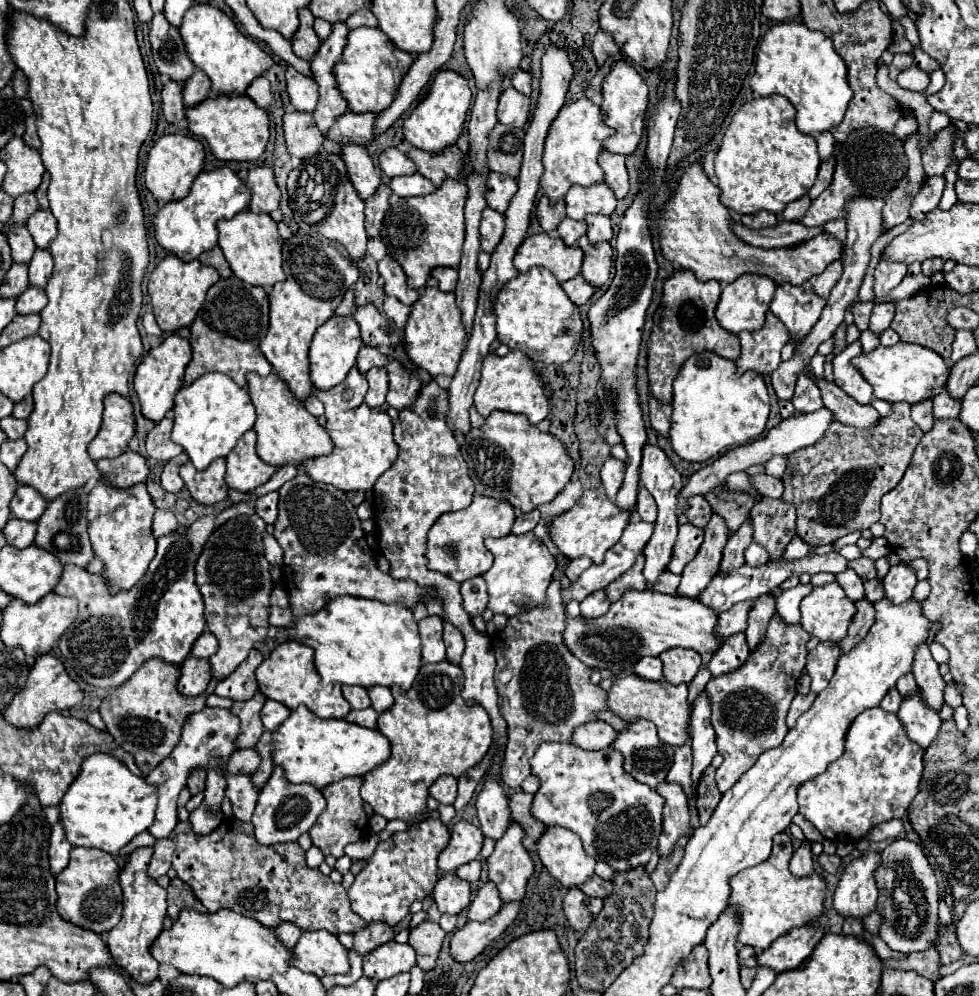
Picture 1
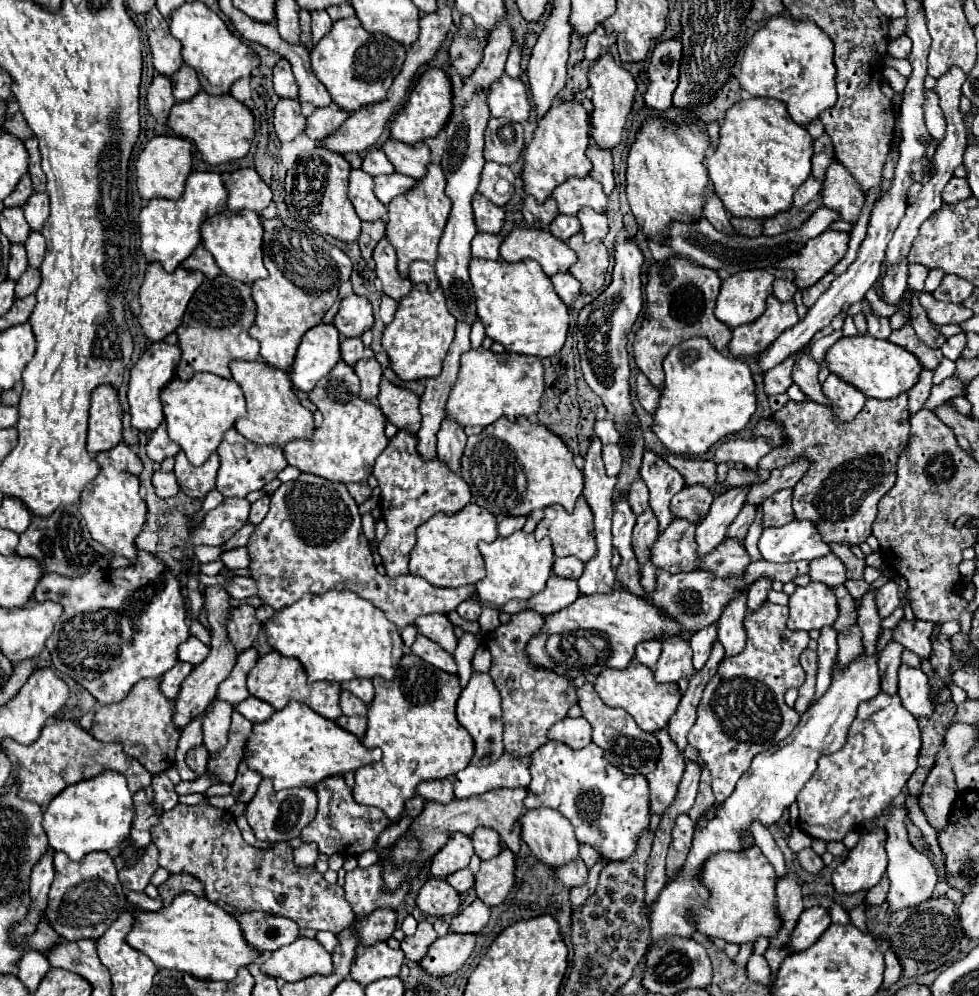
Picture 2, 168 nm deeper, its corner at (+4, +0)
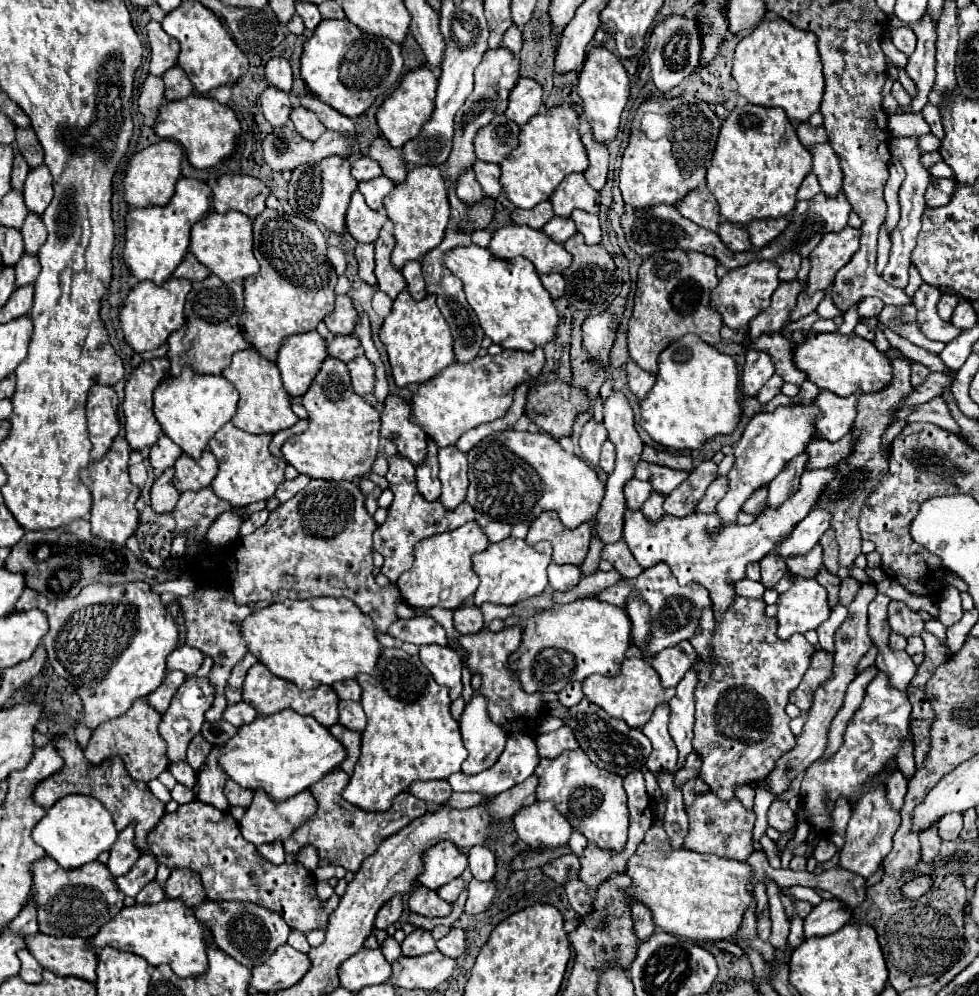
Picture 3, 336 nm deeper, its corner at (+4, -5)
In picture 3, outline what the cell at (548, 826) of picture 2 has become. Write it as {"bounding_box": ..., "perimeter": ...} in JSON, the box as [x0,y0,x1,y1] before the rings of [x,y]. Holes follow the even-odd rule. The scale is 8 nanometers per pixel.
{"bounding_box":[514,802,572,848],"perimeter":[[[534,802],[514,816],[516,834],[532,848],[558,848],[572,834],[570,822],[552,806],[552,802]]]}

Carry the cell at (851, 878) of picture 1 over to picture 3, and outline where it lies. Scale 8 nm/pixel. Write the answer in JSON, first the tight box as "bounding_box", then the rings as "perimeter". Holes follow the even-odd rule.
{"bounding_box":[840,786,900,878],"perimeter":[[[876,786],[874,790],[866,792],[854,802],[852,808],[852,818],[846,828],[846,844],[840,850],[840,868],[846,868],[850,872],[856,872],[864,878],[874,874],[880,866],[880,862],[888,856],[892,850],[892,836],[900,826],[900,814],[894,812],[888,806],[886,800],[886,788]]]}

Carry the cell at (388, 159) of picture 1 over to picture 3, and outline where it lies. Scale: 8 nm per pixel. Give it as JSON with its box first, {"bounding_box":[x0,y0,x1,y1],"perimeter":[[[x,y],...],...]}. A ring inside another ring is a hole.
{"bounding_box":[352,156,382,182],"perimeter":[[[360,156],[354,164],[352,164],[352,176],[360,182],[360,180],[372,180],[382,176],[380,166],[376,166],[376,162],[368,156]]]}

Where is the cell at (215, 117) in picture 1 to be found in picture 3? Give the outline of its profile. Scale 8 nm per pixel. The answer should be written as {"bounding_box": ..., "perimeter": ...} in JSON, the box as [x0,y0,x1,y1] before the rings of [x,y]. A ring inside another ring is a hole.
{"bounding_box":[154,94,240,168],"perimeter":[[[190,94],[188,98],[172,100],[158,110],[154,132],[158,138],[178,142],[186,150],[186,158],[194,168],[210,168],[232,154],[236,138],[240,134],[240,122],[236,114],[218,100],[210,96]]]}

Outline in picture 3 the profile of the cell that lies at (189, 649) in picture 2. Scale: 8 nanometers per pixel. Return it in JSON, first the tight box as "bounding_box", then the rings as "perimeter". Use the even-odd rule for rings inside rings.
{"bounding_box":[166,646,204,674],"perimeter":[[[178,646],[166,660],[166,668],[168,670],[180,670],[184,674],[196,674],[198,668],[202,666],[204,656],[200,654],[200,650],[188,648],[188,646]]]}

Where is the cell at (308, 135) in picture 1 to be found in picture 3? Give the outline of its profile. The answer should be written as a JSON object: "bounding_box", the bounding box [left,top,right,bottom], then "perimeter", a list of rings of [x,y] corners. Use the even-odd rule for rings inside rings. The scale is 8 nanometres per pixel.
{"bounding_box":[260,86,292,128],"perimeter":[[[268,86],[260,94],[260,104],[262,104],[262,112],[264,112],[266,120],[274,128],[282,128],[288,122],[290,112],[292,112],[290,94],[284,94],[282,90],[276,90],[274,86]]]}

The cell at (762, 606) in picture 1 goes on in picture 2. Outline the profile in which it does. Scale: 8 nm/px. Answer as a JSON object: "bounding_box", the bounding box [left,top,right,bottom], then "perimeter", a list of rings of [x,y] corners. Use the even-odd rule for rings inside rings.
{"bounding_box":[748,579,772,613],"perimeter":[[[760,579],[756,581],[750,589],[748,589],[748,609],[754,613],[760,605],[764,605],[768,601],[768,591],[772,589],[772,581],[770,579]]]}

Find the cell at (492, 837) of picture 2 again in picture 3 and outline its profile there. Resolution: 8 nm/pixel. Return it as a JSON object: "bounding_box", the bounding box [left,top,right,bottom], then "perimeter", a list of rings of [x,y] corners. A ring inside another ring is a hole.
{"bounding_box":[468,846,496,880],"perimeter":[[[474,846],[468,852],[468,868],[476,880],[492,880],[496,872],[496,858],[486,846]]]}

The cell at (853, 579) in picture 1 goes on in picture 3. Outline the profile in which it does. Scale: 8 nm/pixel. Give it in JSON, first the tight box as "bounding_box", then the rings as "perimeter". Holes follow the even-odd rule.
{"bounding_box":[786,544,822,578],"perimeter":[[[816,544],[810,554],[800,554],[800,558],[788,558],[786,562],[788,570],[796,576],[804,576],[804,578],[814,578],[818,568],[822,566],[822,546]]]}

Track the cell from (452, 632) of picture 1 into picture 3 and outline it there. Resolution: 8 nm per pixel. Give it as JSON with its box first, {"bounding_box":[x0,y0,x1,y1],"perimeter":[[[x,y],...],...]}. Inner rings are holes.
{"bounding_box":[388,616,446,646],"perimeter":[[[416,616],[416,618],[398,618],[390,628],[388,634],[398,642],[410,642],[416,646],[422,644],[440,644],[446,646],[446,632],[432,616]]]}

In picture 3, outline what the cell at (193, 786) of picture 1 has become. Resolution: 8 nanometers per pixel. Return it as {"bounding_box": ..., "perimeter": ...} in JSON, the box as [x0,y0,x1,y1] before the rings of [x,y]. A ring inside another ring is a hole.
{"bounding_box":[188,734,212,772],"perimeter":[[[202,734],[192,738],[192,742],[188,746],[188,764],[192,766],[192,770],[196,770],[196,772],[200,770],[200,764],[204,764],[210,750],[212,750],[212,744]]]}

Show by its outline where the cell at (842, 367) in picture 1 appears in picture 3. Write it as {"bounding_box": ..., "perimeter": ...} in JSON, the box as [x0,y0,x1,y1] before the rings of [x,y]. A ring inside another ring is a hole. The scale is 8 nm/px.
{"bounding_box":[816,392,856,442],"perimeter":[[[820,392],[816,406],[822,410],[822,416],[816,420],[816,428],[822,440],[836,442],[846,436],[856,418],[856,396],[836,396],[832,392]]]}

